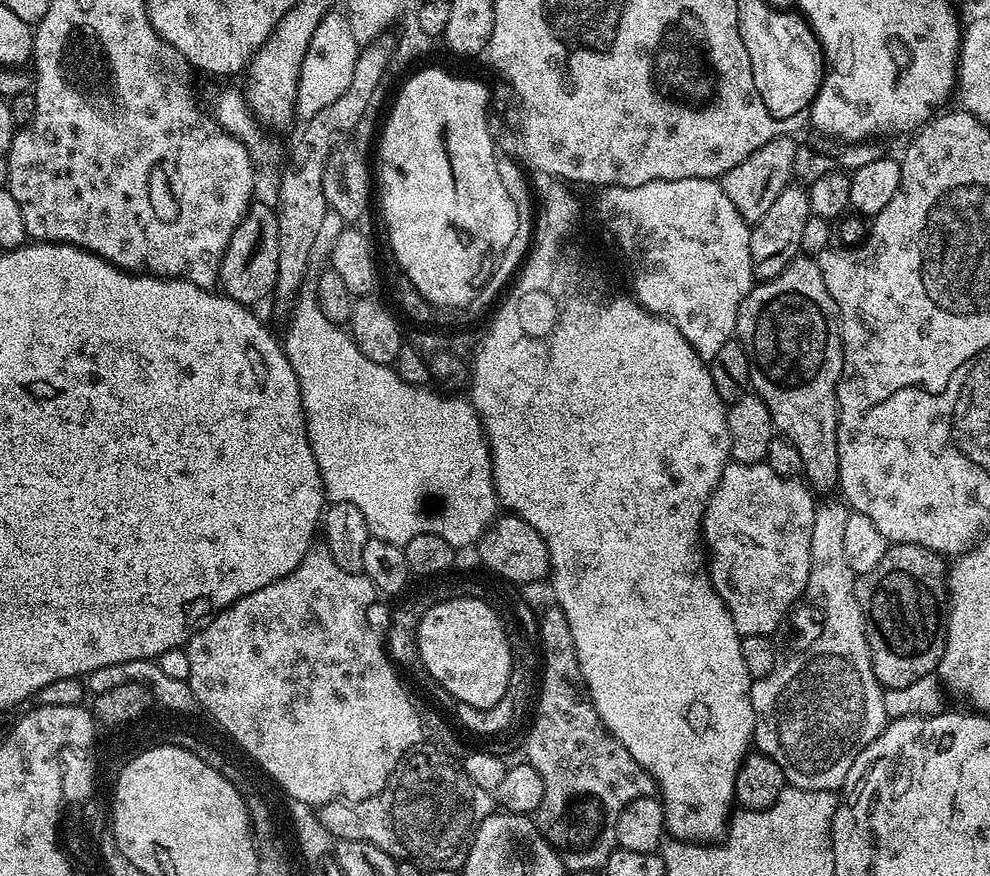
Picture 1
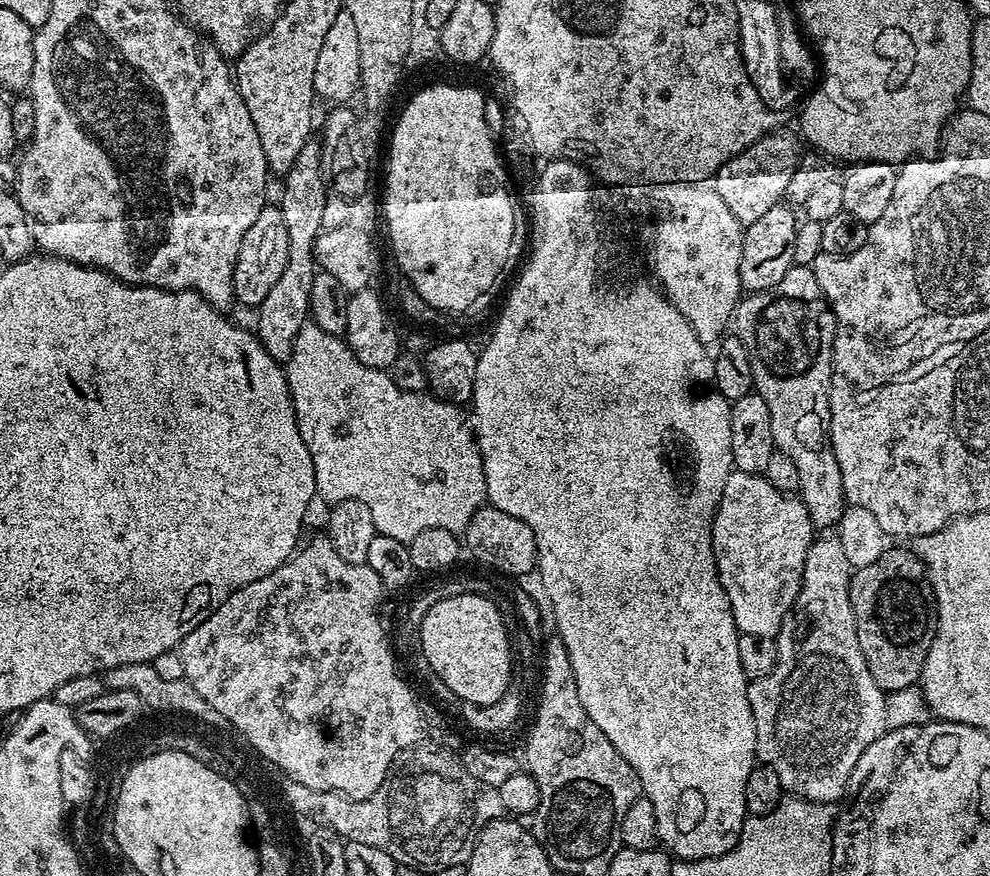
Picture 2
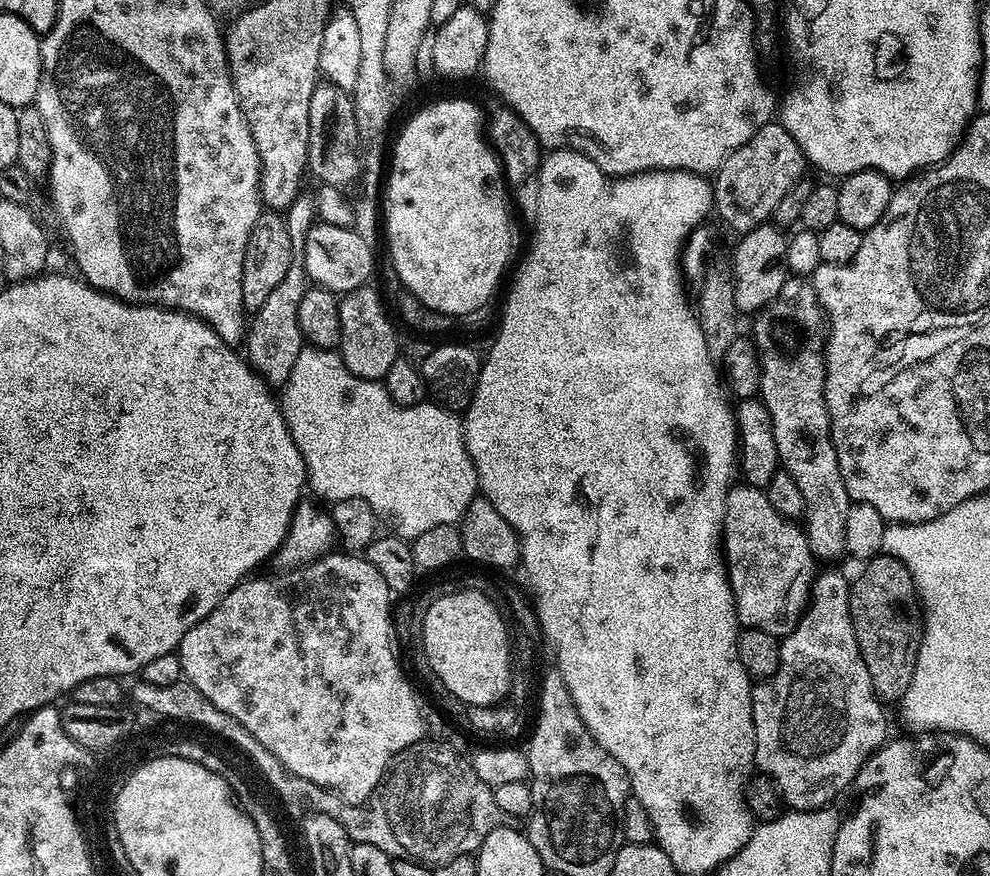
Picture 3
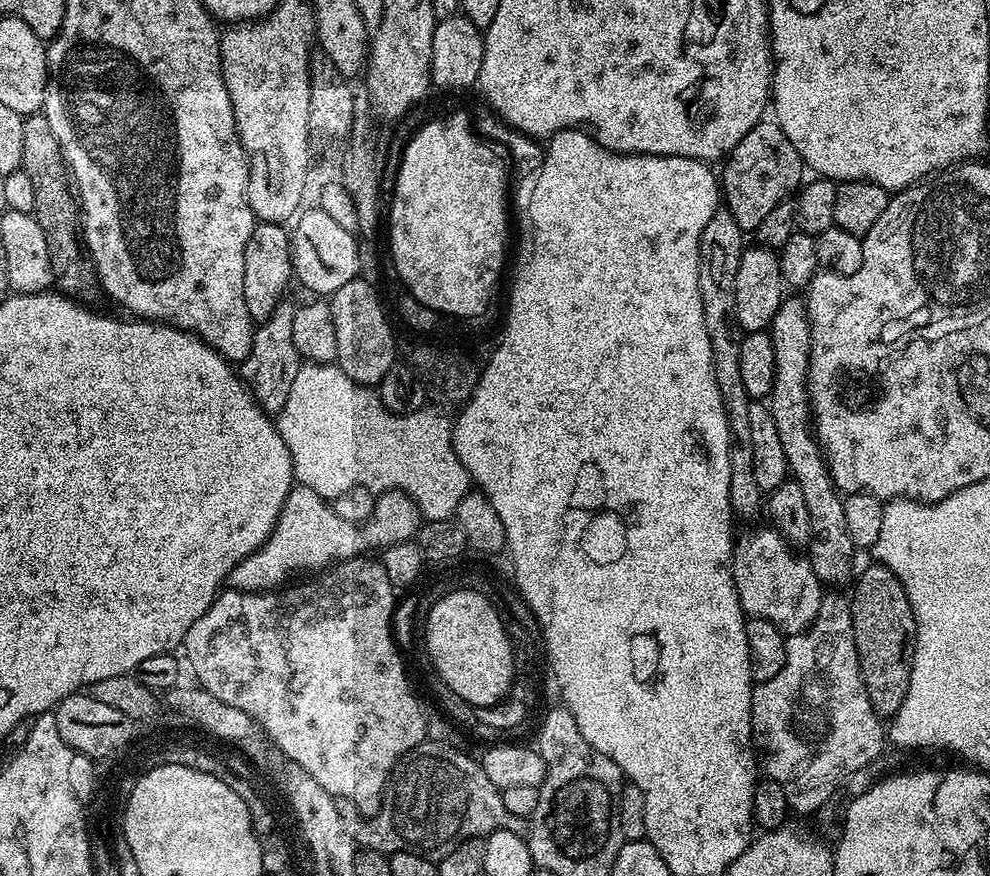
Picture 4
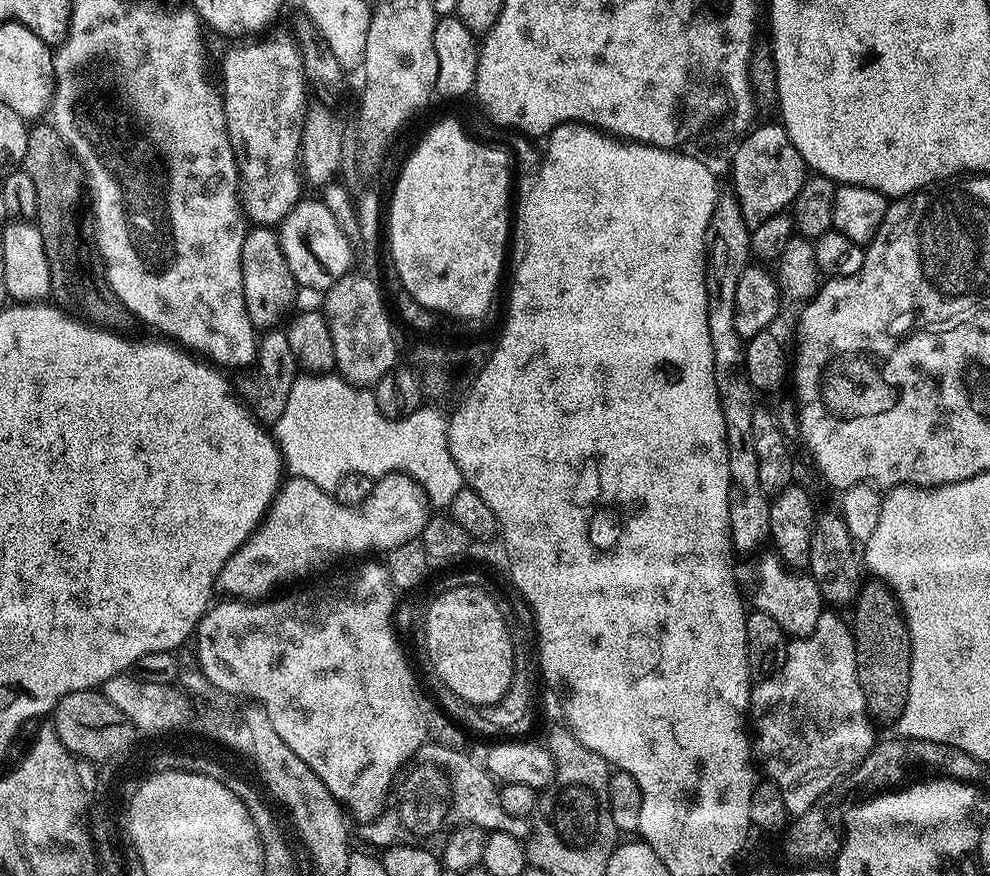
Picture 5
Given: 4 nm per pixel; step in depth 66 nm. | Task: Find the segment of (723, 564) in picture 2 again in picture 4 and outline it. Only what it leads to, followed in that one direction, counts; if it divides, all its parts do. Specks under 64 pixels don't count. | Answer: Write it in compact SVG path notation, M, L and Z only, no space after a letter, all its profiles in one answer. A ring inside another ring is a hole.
M775 527L760 528L752 532L744 541L735 545L732 553L732 577L738 590L740 605L744 608L749 617L769 620L778 626L781 632L788 636L796 636L804 632L814 622L814 618L820 609L820 598L822 585L814 574L812 564L808 561L807 555L795 556L793 545L789 544Z

